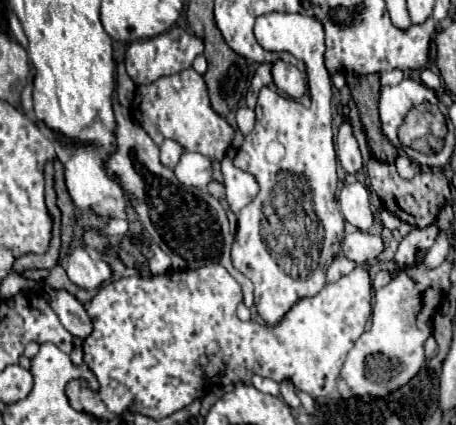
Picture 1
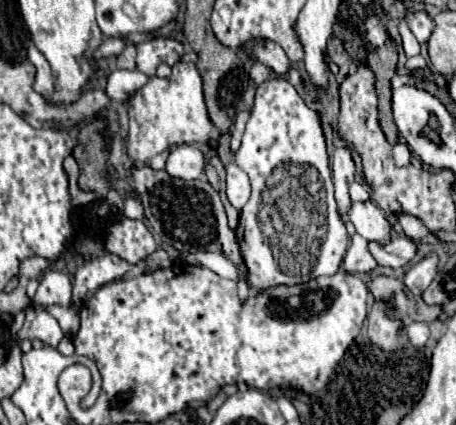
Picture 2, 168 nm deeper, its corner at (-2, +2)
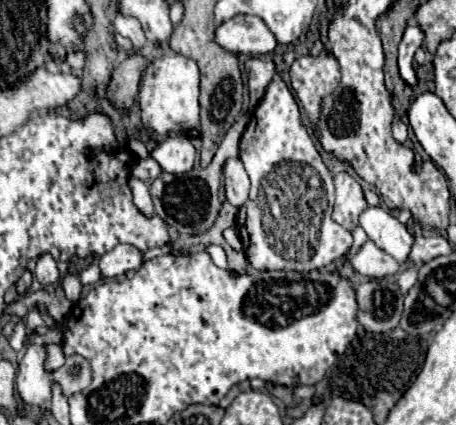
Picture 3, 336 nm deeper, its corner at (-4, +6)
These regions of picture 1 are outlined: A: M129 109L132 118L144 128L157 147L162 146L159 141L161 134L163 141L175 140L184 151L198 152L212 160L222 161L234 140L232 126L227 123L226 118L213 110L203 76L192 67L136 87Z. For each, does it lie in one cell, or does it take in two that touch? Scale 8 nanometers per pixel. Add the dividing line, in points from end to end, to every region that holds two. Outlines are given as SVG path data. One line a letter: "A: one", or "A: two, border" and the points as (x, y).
A: one

